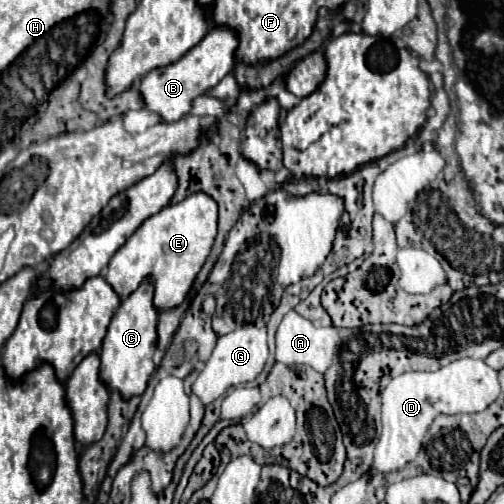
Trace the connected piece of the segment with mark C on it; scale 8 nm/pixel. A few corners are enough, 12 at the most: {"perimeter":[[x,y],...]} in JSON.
{"perimeter":[[153,286],[121,302],[99,352],[99,376],[123,400],[155,372]]}

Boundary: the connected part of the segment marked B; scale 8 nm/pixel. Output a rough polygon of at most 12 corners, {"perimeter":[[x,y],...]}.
{"perimeter":[[215,26],[139,94],[175,122],[235,68],[237,36]]}

